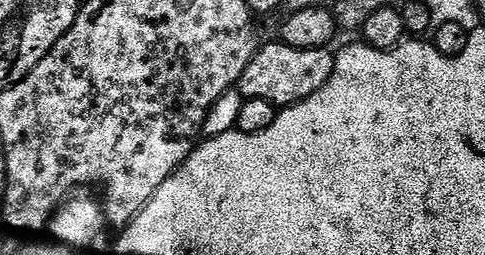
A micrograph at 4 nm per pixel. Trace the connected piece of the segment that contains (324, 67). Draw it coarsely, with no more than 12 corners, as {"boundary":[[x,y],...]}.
{"boundary":[[258,46],[236,90],[274,109],[327,83],[332,50]]}

